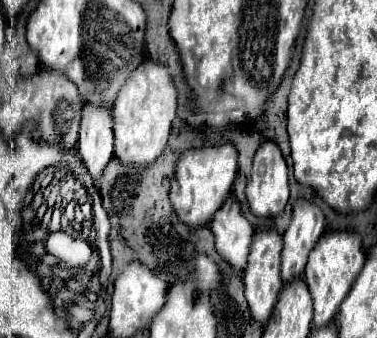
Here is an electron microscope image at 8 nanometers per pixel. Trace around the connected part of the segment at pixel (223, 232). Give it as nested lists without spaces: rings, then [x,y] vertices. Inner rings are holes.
[[[229,196],[211,220],[211,232],[215,236],[215,250],[235,270],[243,272],[247,266],[253,228],[241,214],[241,206],[235,196]]]

